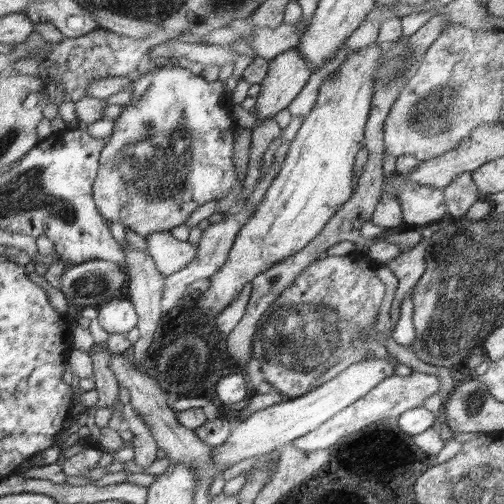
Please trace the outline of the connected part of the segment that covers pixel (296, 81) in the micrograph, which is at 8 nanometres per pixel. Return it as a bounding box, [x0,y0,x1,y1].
[254,47,313,124]

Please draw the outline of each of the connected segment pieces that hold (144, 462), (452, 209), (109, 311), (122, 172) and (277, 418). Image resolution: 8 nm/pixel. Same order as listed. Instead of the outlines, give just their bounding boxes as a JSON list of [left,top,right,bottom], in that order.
[[121,403,159,471],[442,172,484,218],[98,298,138,335],[94,60,240,239],[211,358,395,468]]

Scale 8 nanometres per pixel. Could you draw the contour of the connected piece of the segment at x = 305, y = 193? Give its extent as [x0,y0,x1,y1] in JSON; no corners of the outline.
[192,42,383,320]

